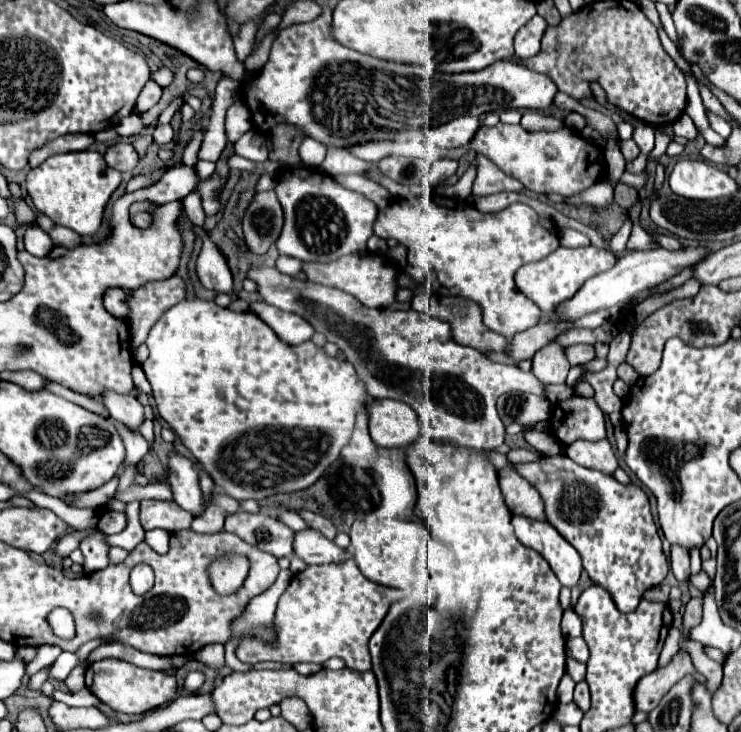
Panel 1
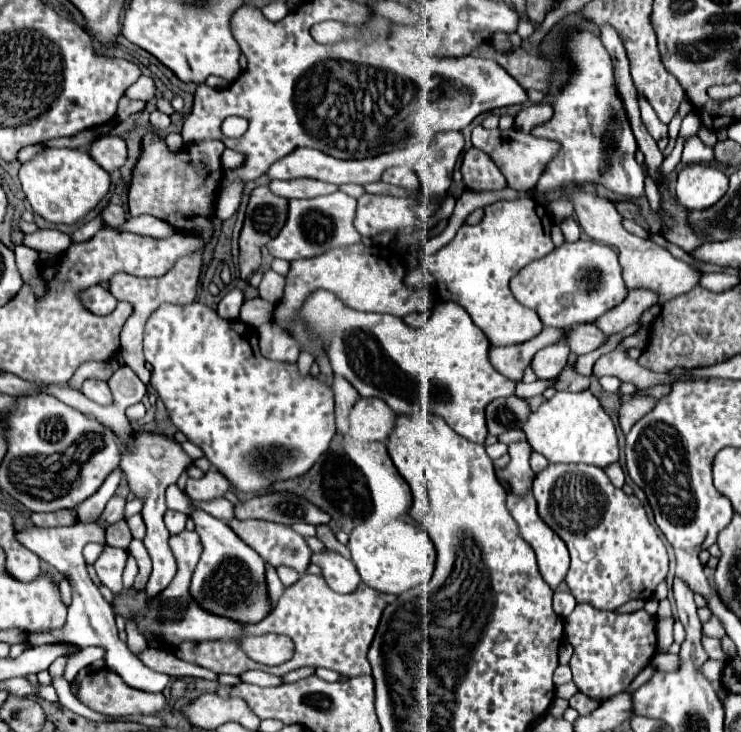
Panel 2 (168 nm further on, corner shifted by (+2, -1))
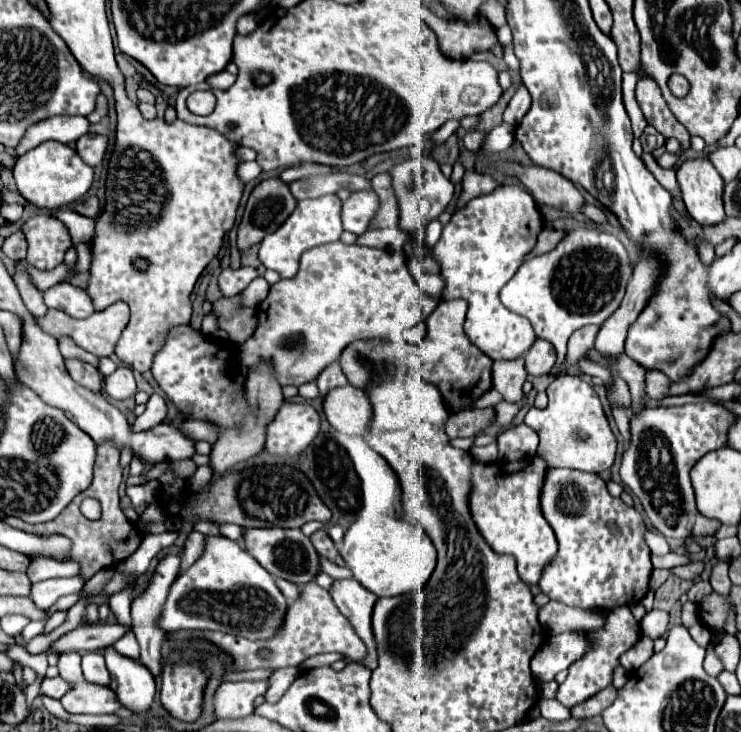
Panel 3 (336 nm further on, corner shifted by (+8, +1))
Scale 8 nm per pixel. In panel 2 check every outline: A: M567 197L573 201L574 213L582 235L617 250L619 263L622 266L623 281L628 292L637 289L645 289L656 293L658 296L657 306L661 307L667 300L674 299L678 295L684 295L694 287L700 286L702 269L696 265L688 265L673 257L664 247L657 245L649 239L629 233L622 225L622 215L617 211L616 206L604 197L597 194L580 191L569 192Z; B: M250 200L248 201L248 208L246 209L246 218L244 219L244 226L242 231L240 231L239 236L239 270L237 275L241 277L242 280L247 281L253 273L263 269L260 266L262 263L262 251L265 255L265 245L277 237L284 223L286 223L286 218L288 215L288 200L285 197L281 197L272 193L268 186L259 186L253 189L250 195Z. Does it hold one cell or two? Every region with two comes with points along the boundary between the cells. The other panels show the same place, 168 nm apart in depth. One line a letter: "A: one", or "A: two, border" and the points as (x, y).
A: one
B: one

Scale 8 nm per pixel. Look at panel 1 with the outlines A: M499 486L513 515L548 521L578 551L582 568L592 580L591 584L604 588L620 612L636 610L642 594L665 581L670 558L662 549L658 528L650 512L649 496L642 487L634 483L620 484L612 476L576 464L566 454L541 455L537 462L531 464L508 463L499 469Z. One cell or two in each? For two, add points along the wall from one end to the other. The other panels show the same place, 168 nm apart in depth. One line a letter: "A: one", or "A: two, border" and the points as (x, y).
A: two, border (514, 465), (534, 486), (541, 497), (545, 519)

